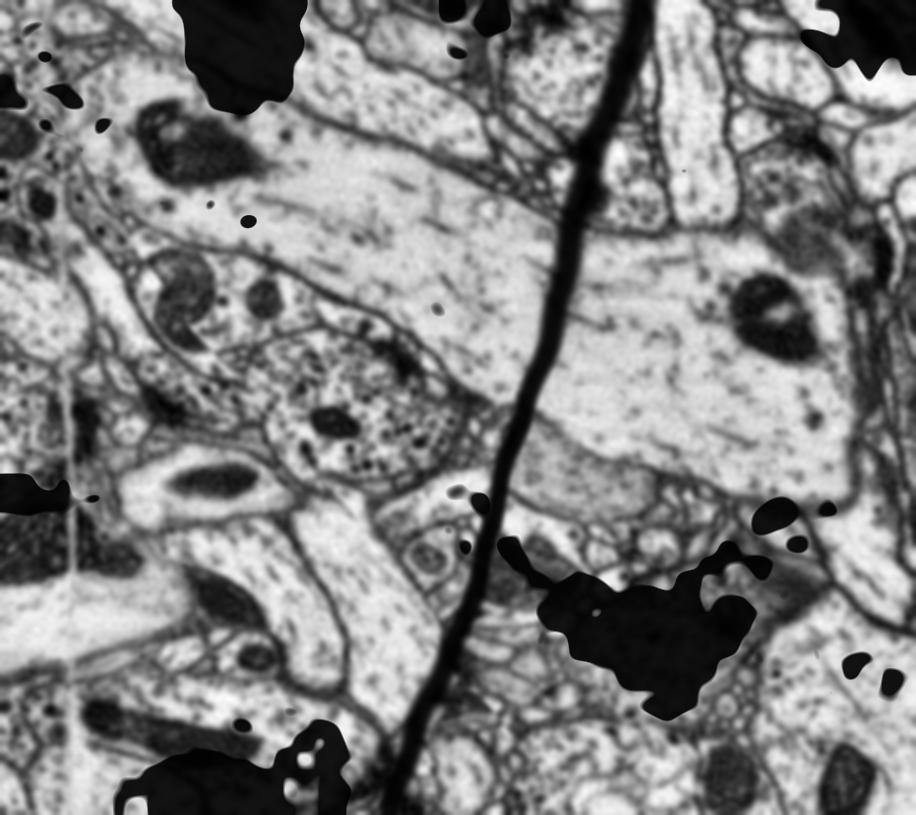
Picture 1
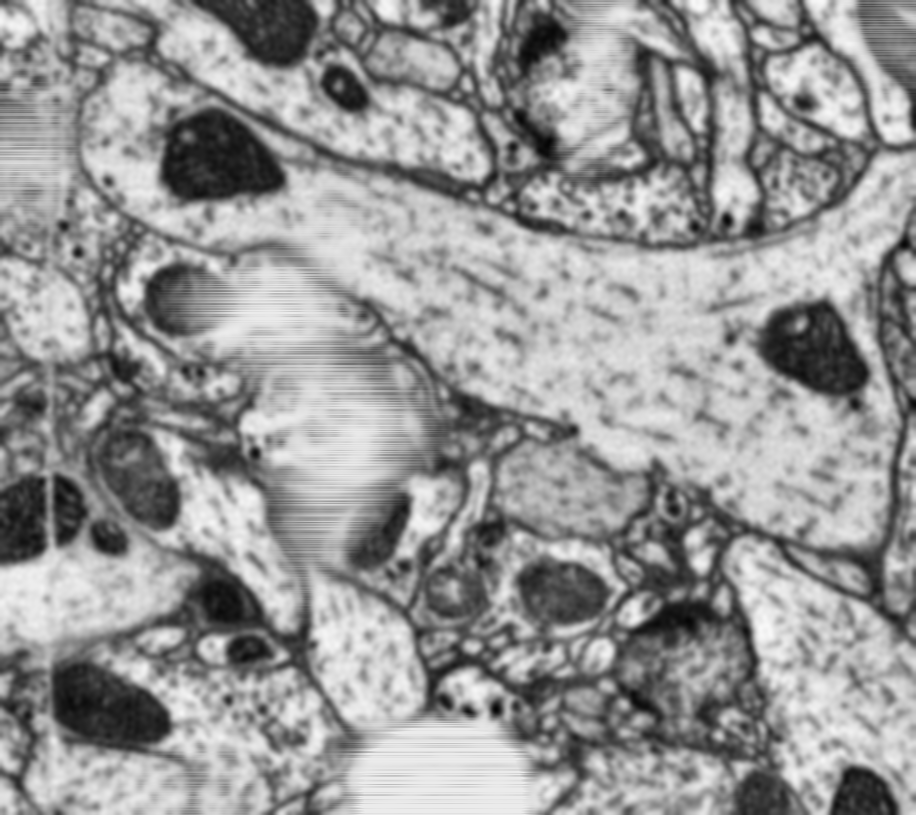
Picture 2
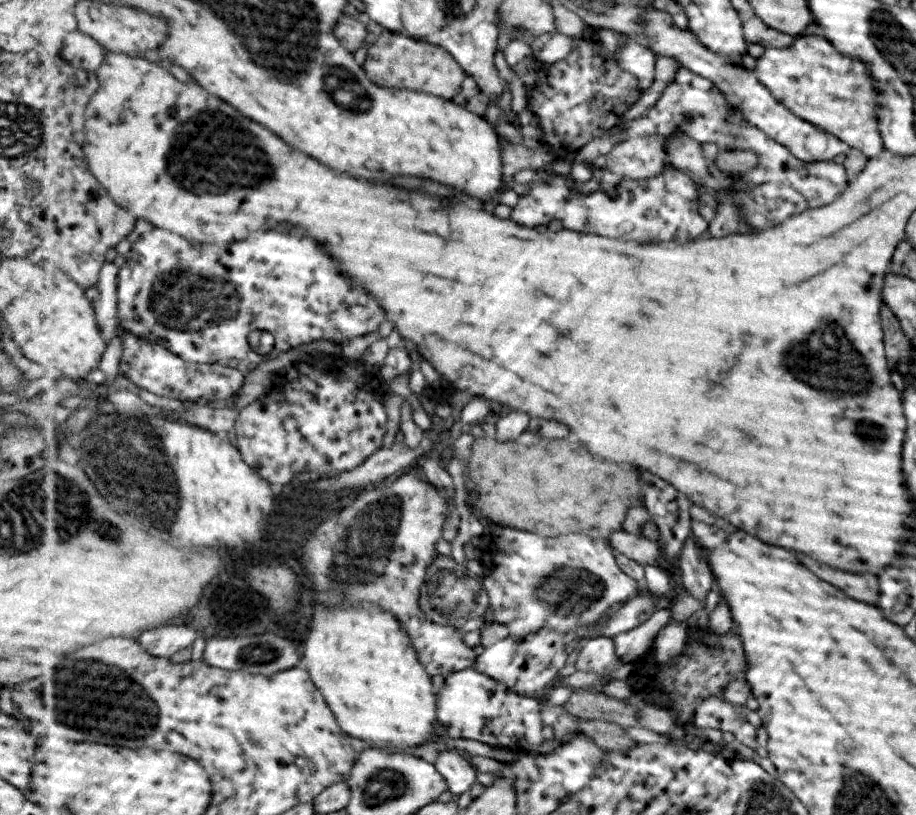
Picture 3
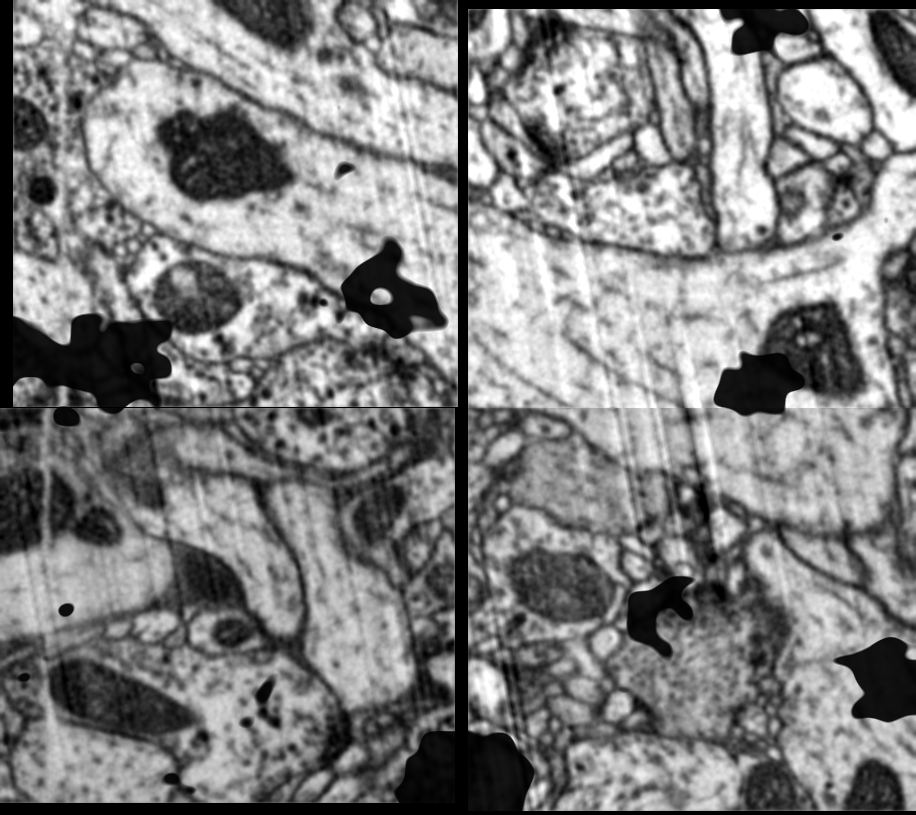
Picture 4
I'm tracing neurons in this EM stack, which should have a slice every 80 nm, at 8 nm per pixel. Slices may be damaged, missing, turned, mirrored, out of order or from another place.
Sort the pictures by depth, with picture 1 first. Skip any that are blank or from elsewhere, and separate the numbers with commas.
1, 4, 2, 3

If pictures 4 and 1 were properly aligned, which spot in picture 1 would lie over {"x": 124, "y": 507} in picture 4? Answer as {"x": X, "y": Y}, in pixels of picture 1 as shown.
{"x": 153, "y": 537}

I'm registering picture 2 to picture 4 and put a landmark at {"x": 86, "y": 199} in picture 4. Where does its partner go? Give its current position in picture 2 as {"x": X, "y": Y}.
{"x": 73, "y": 200}

